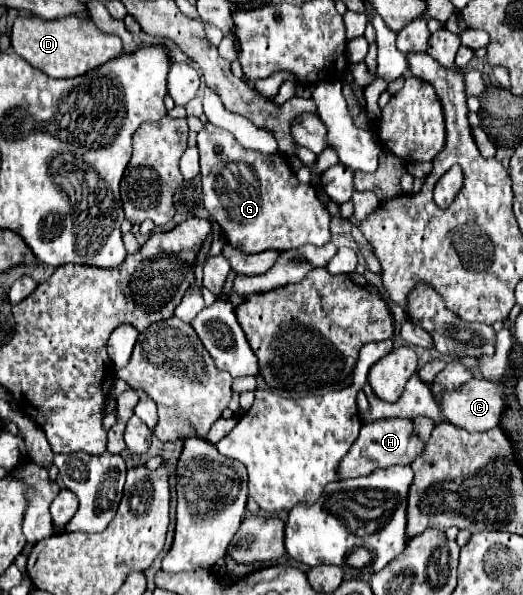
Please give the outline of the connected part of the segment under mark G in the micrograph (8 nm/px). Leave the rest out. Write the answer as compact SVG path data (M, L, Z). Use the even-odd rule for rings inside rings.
M211 123L197 135L201 157L203 203L219 223L227 243L245 251L261 253L267 249L297 249L301 245L325 245L331 237L329 211L319 203L313 185L301 183L289 169L283 155L265 155L245 149L237 139Z

